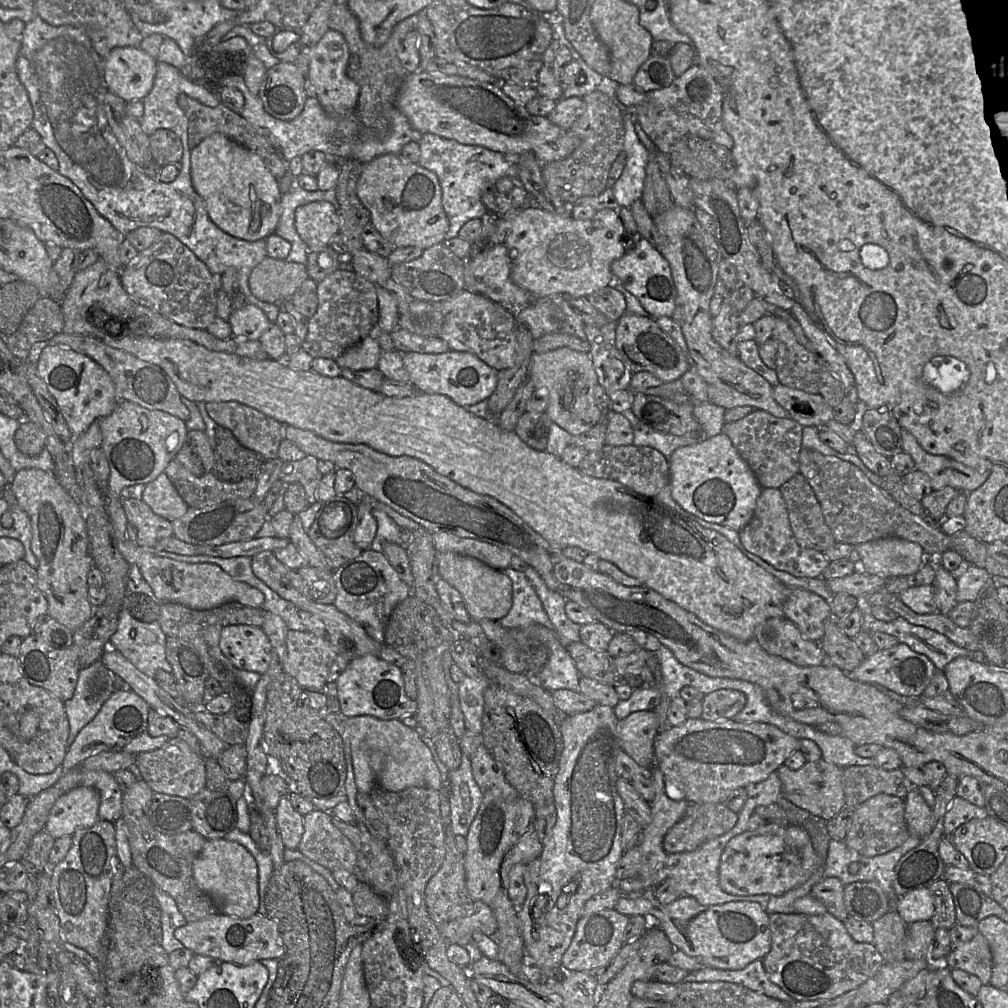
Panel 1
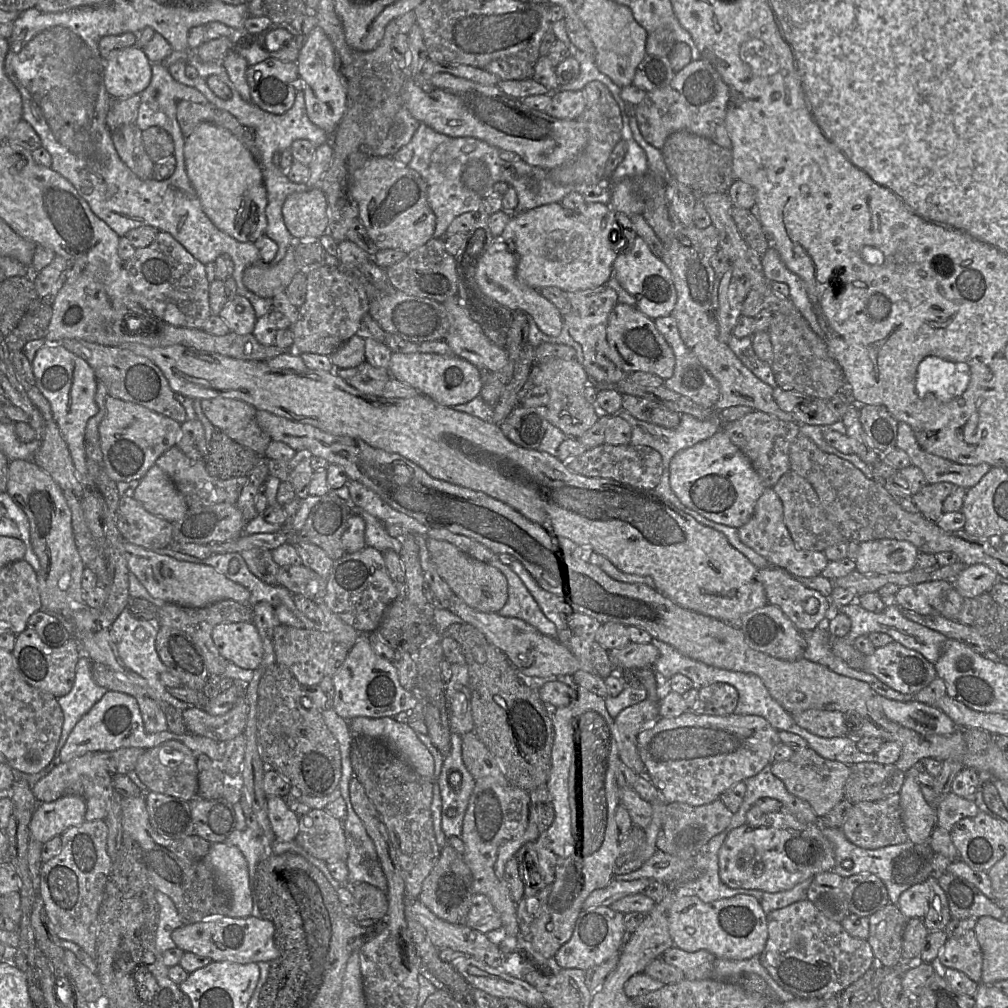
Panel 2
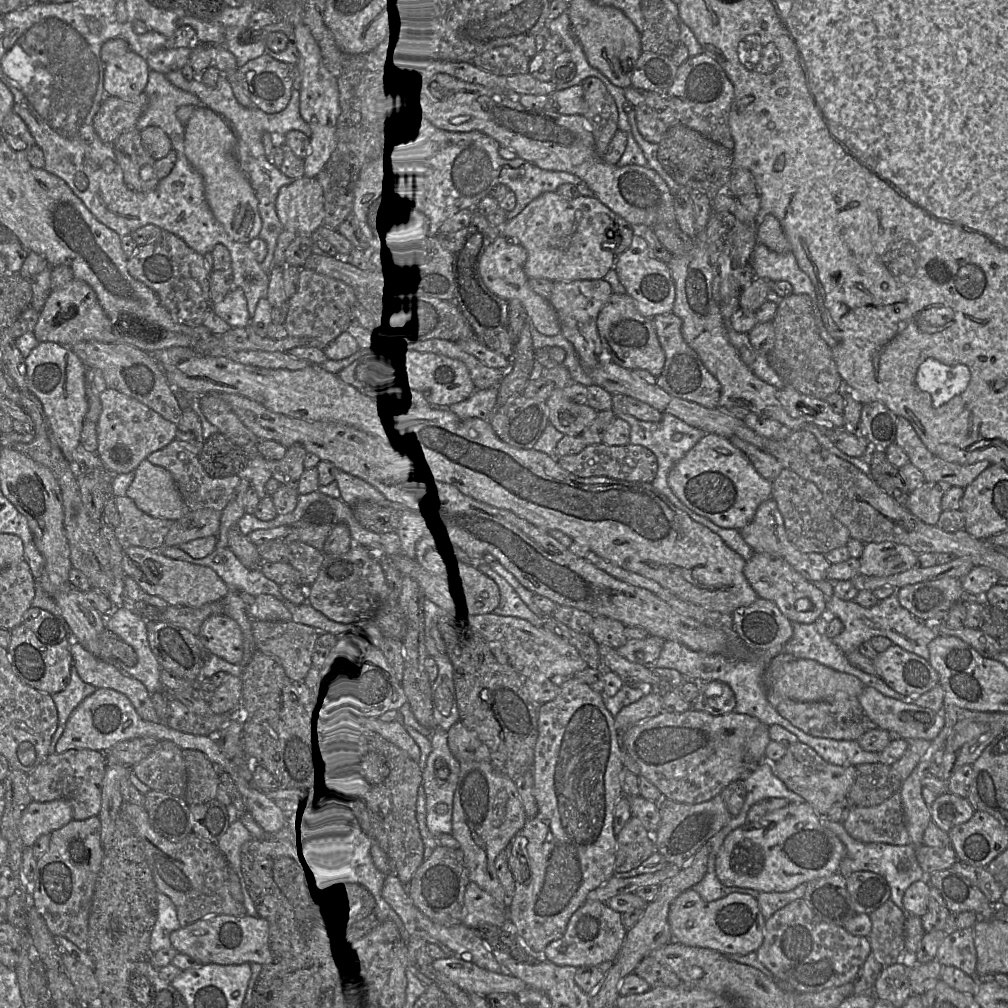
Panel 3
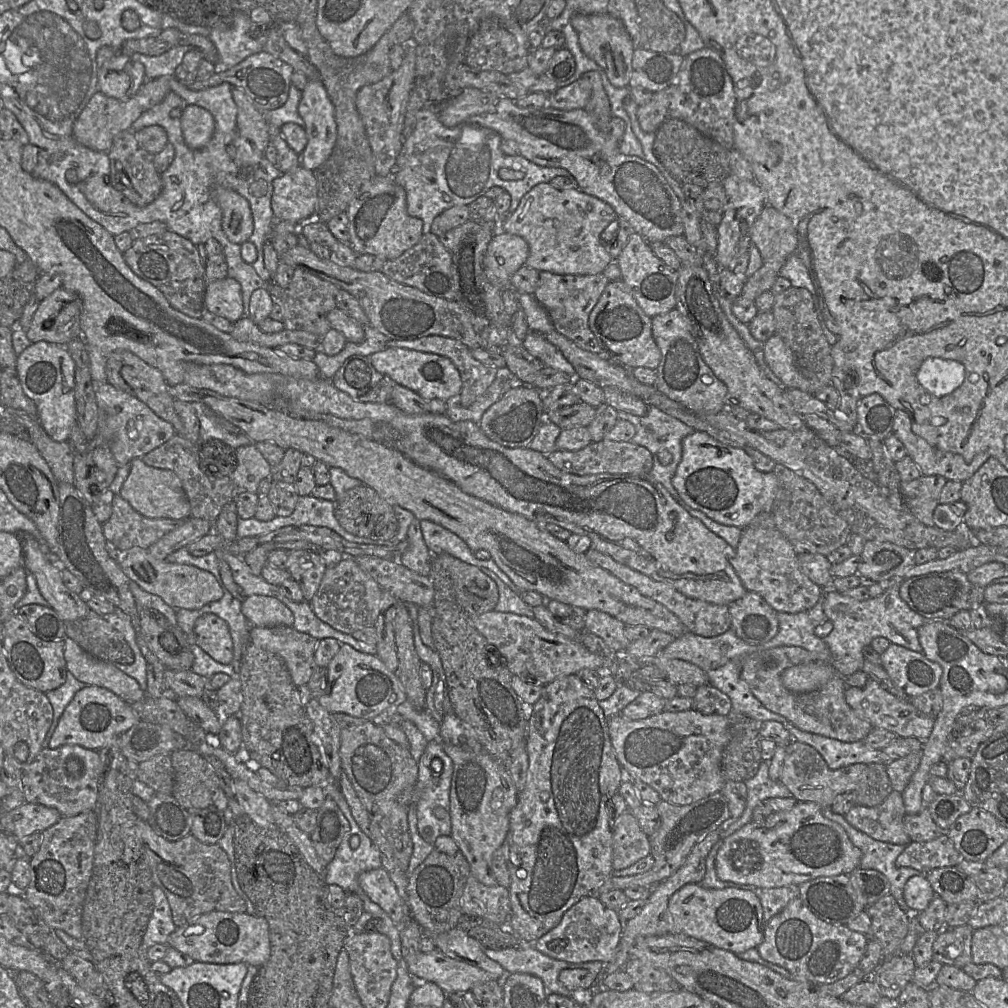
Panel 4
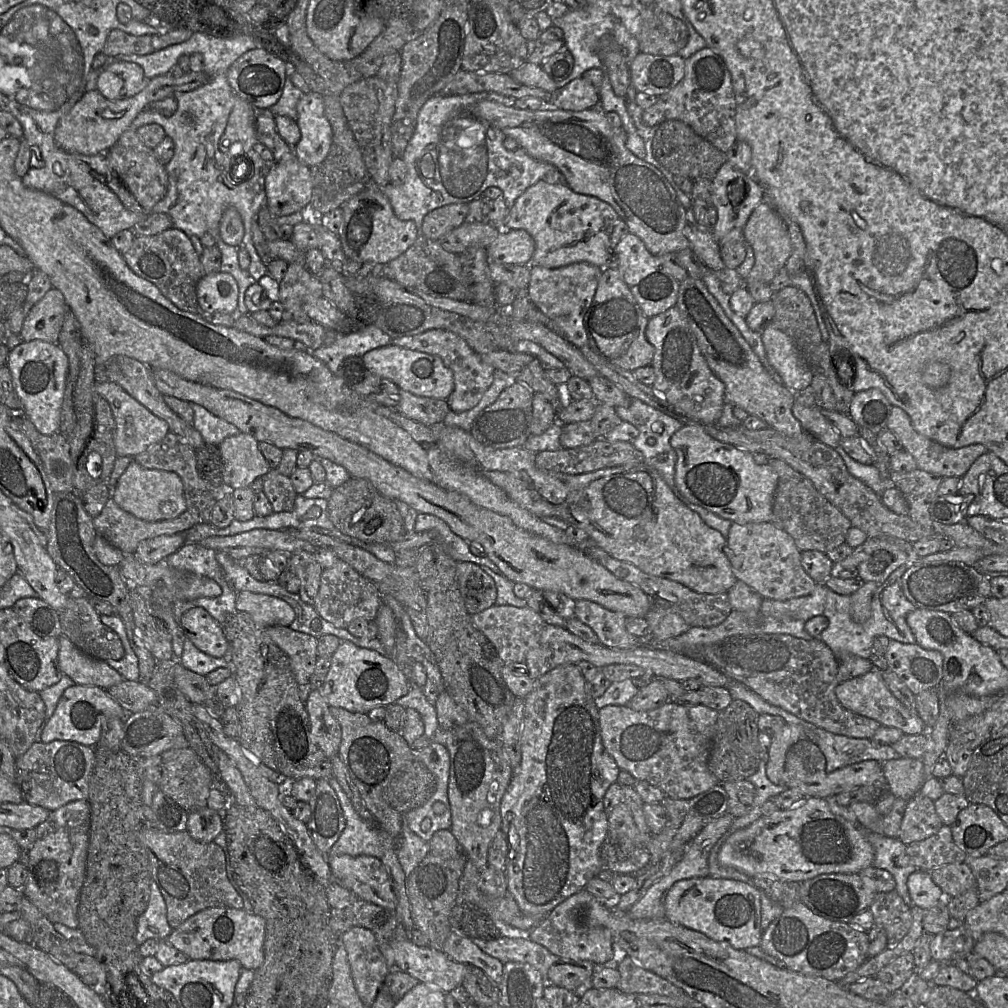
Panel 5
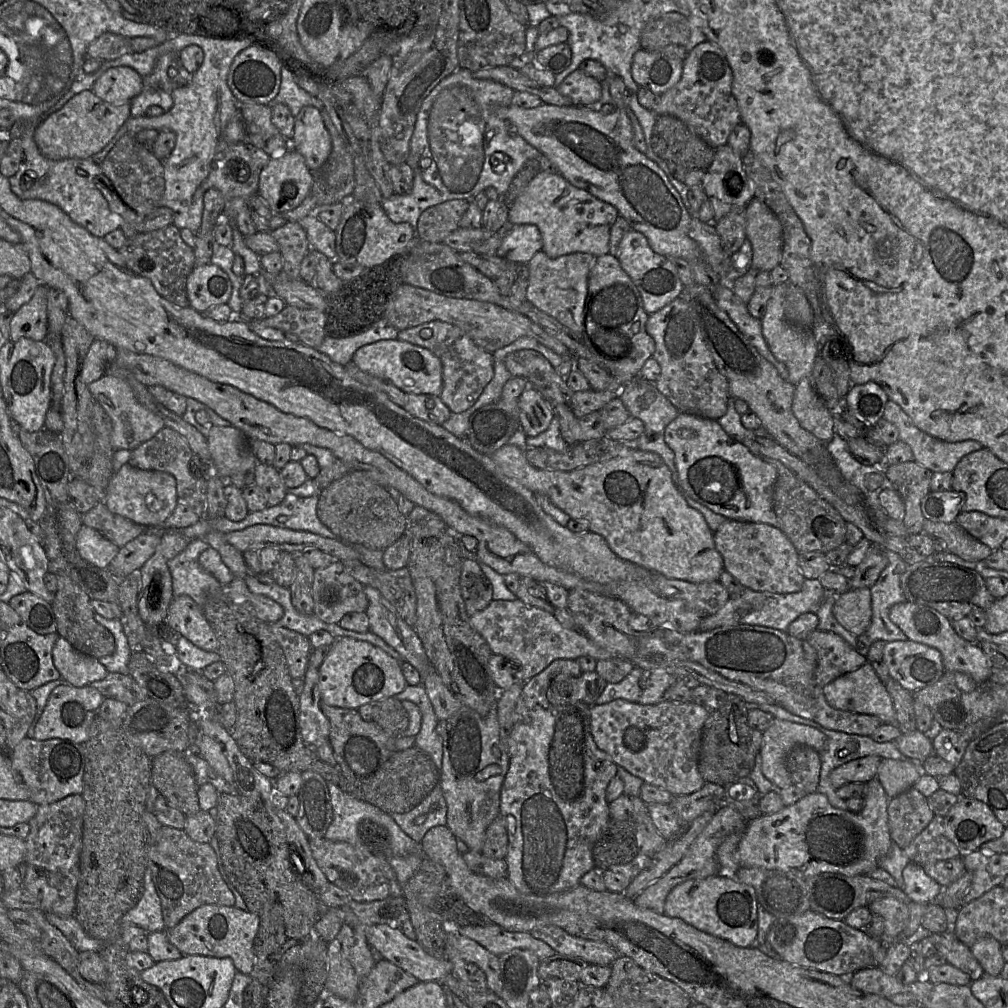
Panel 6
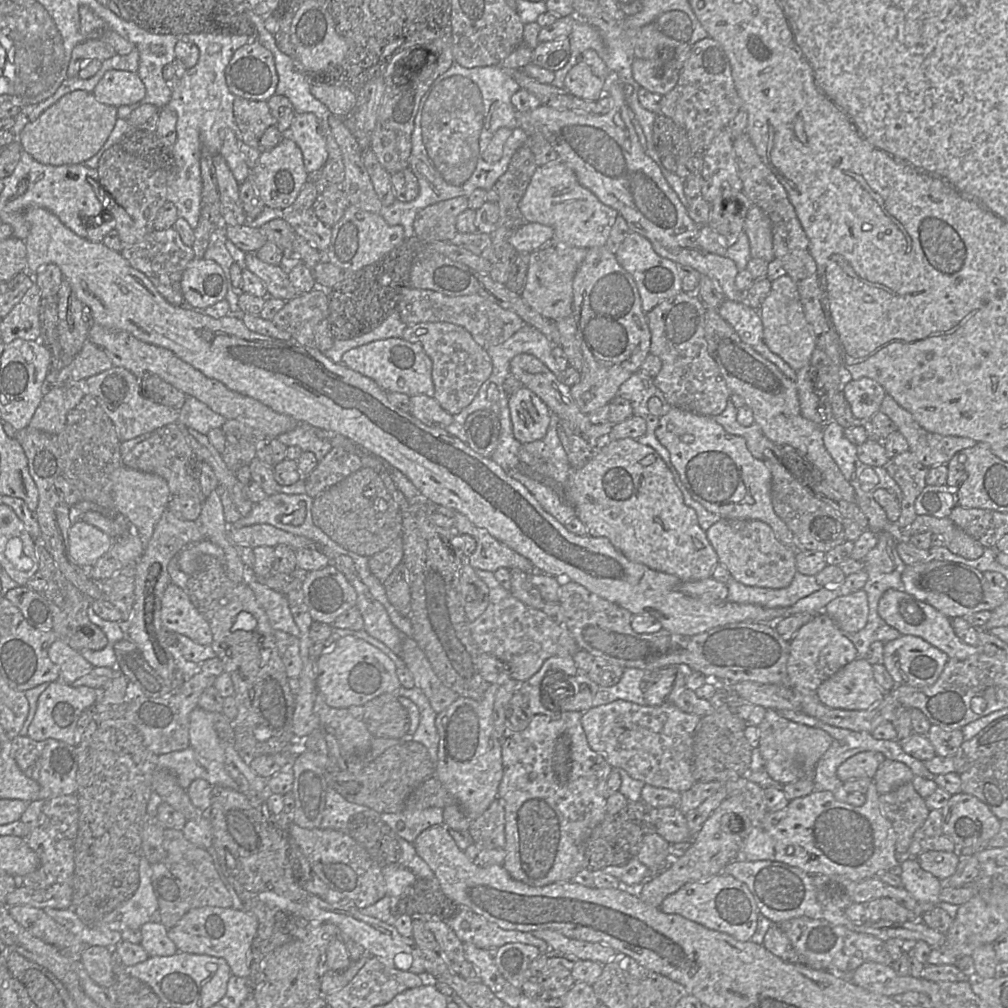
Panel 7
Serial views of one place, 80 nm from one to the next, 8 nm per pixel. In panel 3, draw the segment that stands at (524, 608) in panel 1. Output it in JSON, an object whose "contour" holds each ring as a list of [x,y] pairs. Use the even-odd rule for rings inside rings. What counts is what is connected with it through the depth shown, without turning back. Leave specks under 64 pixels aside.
{"contour":[[[487,563],[479,565],[479,568],[499,587],[501,599],[498,607],[493,611],[497,615],[518,617],[529,621],[536,627],[543,627],[543,618],[538,617],[521,599],[512,586]]]}

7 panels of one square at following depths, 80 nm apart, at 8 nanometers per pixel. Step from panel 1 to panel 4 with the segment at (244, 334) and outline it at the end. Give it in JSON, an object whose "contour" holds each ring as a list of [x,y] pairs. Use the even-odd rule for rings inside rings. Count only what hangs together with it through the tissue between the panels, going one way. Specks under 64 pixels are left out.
{"contour":[[[229,276],[206,285],[204,303],[208,311],[232,323],[244,316],[241,285]]]}

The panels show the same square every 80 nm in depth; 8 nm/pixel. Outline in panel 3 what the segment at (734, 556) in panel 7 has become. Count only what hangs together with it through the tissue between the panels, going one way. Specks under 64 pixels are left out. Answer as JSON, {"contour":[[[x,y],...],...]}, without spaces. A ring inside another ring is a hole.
{"contour":[[[754,552],[746,560],[743,572],[758,597],[774,602],[791,622],[809,624],[822,615],[827,615],[827,598],[823,592],[797,572],[785,559]]]}

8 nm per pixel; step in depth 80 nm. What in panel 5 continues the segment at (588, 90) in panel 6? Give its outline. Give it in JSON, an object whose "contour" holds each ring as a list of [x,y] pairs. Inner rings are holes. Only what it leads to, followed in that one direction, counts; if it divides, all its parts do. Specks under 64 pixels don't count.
{"contour":[[[584,77],[568,82],[550,94],[548,104],[563,110],[581,111],[599,107],[598,90]]]}

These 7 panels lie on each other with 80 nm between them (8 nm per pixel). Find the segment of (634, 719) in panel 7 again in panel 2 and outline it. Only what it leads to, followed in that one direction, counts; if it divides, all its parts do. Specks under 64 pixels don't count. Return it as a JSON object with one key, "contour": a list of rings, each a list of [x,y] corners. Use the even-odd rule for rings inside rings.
{"contour":[[[687,711],[675,718],[659,717],[637,736],[637,750],[646,769],[646,775],[667,803],[692,806],[710,804],[720,794],[738,782],[755,776],[772,763],[772,753],[781,743],[778,731],[767,720],[755,715],[711,716]]]}

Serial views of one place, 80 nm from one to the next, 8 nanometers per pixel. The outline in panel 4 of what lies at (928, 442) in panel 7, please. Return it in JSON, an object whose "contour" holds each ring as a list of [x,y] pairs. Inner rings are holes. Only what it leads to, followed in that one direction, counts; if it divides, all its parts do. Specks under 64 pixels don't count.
{"contour":[[[895,410],[892,433],[903,443],[907,455],[917,464],[922,475],[943,476],[947,480],[964,482],[974,475],[974,473],[987,461],[990,455],[986,452],[977,454],[971,461],[966,461],[961,455],[940,450],[930,445],[925,439],[916,435],[911,430],[911,421],[907,413],[903,410]]]}

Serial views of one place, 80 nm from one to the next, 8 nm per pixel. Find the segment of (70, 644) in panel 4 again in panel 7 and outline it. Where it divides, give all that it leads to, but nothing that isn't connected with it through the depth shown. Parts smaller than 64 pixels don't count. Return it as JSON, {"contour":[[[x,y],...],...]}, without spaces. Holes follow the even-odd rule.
{"contour":[[[58,638],[50,646],[48,655],[51,661],[59,667],[60,681],[66,684],[72,684],[94,668],[78,650]]]}

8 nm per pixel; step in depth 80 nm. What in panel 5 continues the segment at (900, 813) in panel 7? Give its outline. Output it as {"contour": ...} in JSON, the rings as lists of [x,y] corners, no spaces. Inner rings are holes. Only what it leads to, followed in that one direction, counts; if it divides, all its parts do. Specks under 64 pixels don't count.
{"contour":[[[917,793],[907,800],[898,839],[908,845],[936,833],[942,825],[933,800]]]}

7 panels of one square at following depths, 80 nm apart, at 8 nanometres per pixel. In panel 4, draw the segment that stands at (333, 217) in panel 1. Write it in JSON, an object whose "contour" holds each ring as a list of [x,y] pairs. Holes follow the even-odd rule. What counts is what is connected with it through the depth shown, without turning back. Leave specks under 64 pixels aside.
{"contour":[[[302,165],[273,181],[271,206],[276,220],[305,223],[315,217],[318,206],[317,179]]]}

